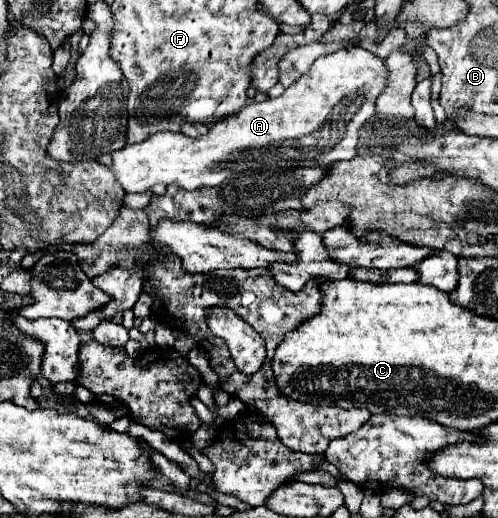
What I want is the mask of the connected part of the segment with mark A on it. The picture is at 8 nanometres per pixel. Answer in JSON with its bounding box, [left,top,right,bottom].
[109,47,389,193]

